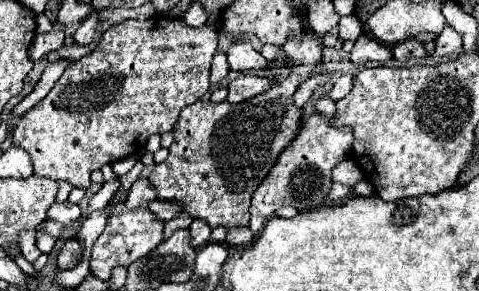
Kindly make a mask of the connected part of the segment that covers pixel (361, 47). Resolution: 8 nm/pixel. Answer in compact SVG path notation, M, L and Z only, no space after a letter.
M361 35L355 41L354 47L350 53L352 62L356 65L365 64L370 61L387 61L393 57L391 49L385 47L381 41L369 37L369 35Z

